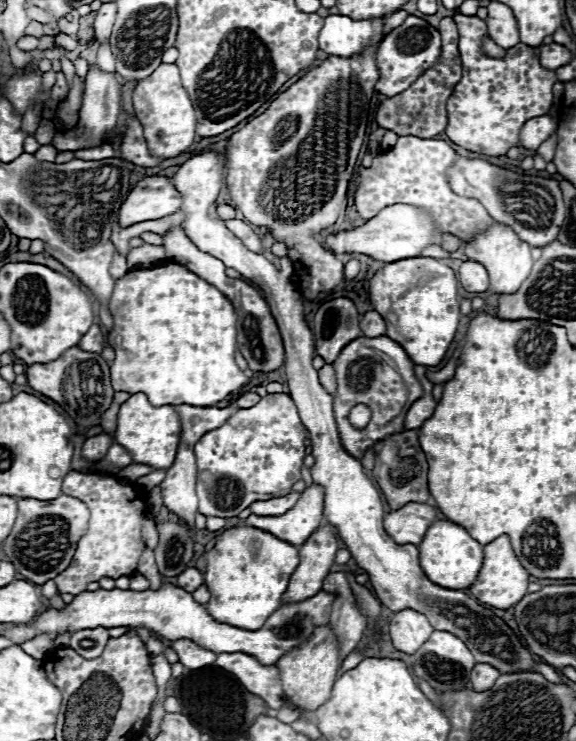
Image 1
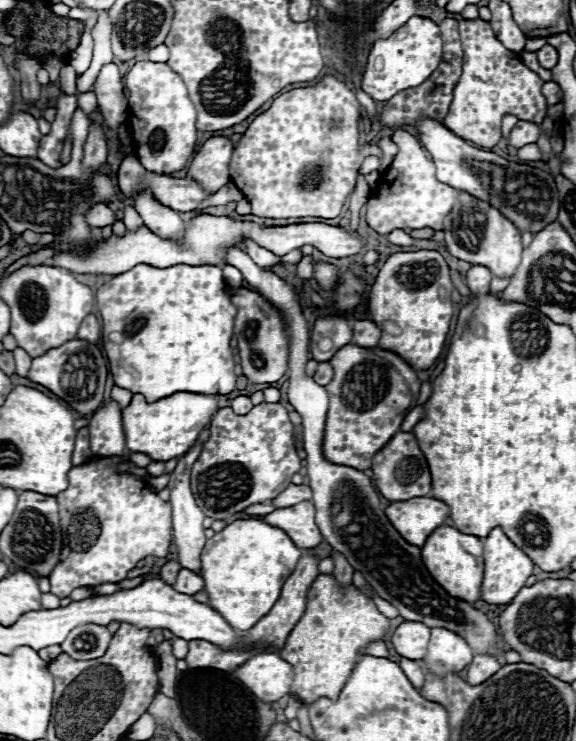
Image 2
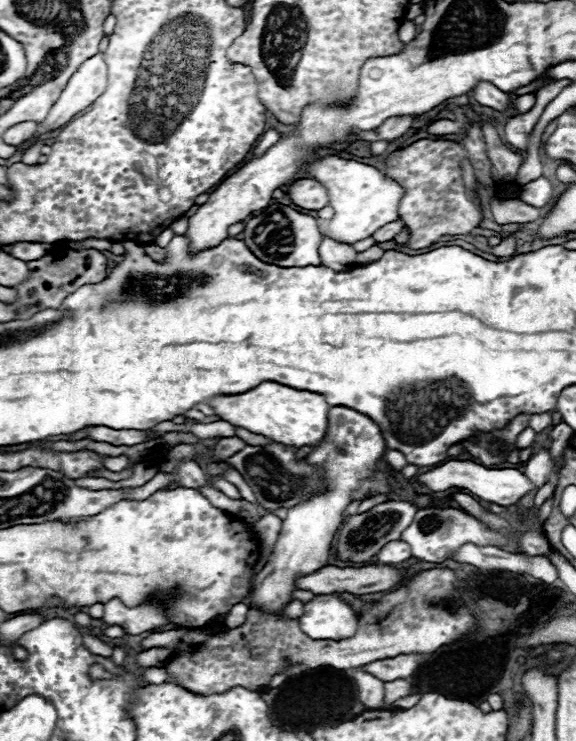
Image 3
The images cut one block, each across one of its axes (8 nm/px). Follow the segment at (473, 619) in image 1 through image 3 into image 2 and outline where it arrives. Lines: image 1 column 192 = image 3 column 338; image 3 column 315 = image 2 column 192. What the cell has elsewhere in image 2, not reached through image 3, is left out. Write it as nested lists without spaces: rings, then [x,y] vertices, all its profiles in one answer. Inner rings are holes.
[[[212,136],[198,150],[188,168],[188,178],[200,182],[204,190],[216,192],[230,182],[230,160],[234,144],[228,136]]]

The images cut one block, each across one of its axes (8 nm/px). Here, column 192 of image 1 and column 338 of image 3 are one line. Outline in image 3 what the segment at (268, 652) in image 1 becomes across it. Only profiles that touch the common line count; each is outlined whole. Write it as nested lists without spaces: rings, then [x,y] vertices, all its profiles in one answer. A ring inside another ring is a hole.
[[[316,596],[304,604],[300,630],[312,640],[344,640],[356,634],[358,618],[354,610],[336,596]]]

